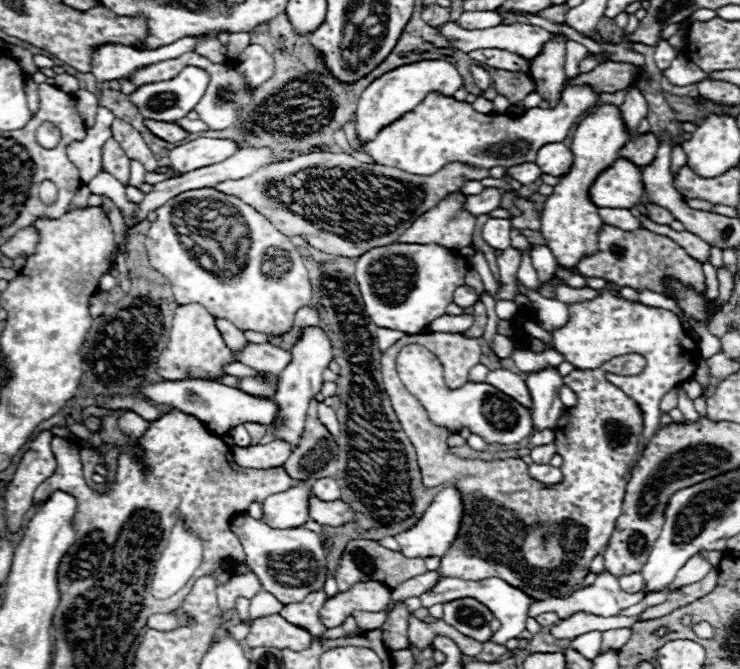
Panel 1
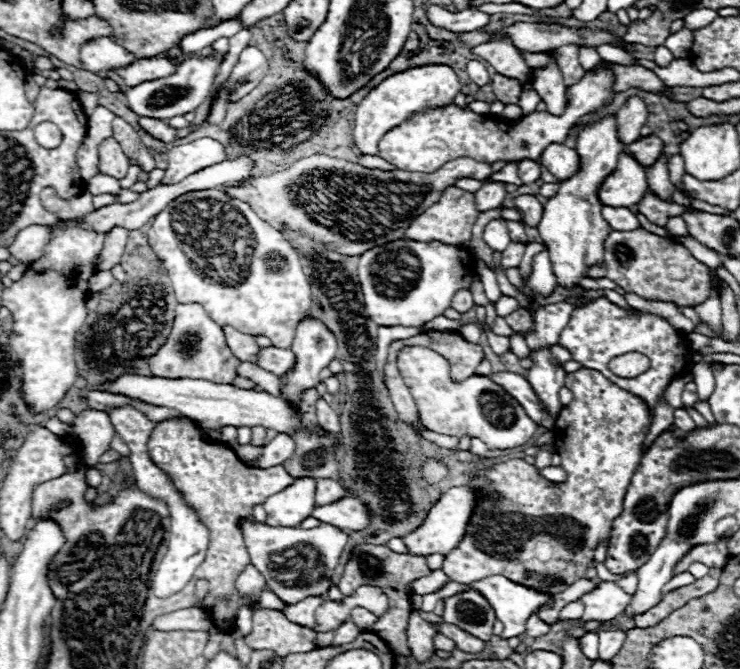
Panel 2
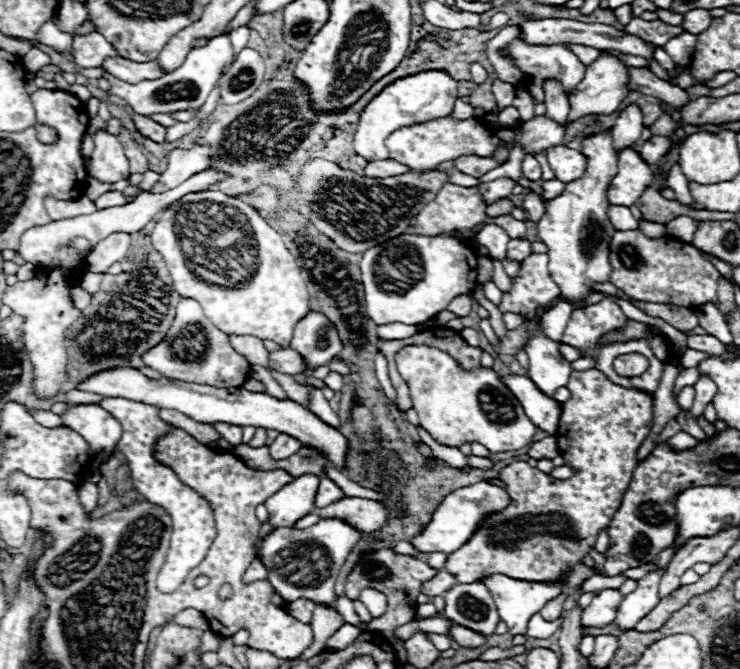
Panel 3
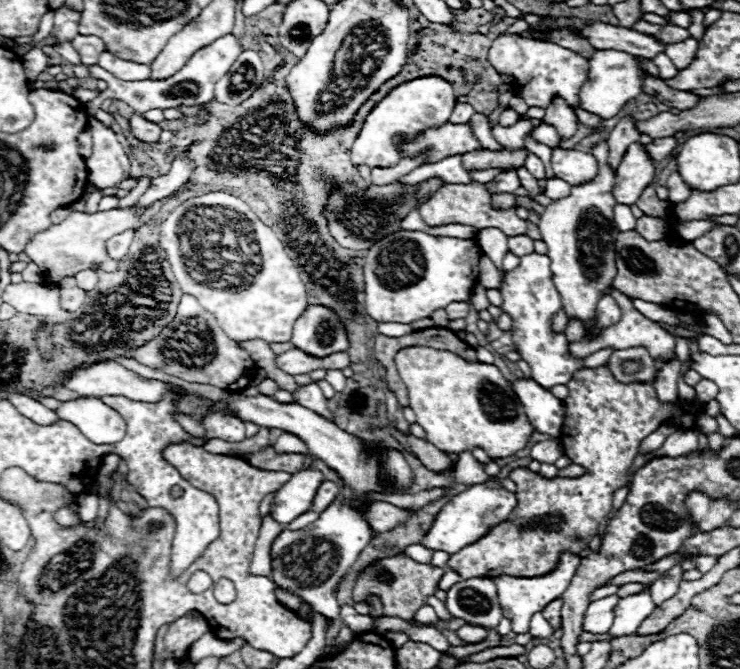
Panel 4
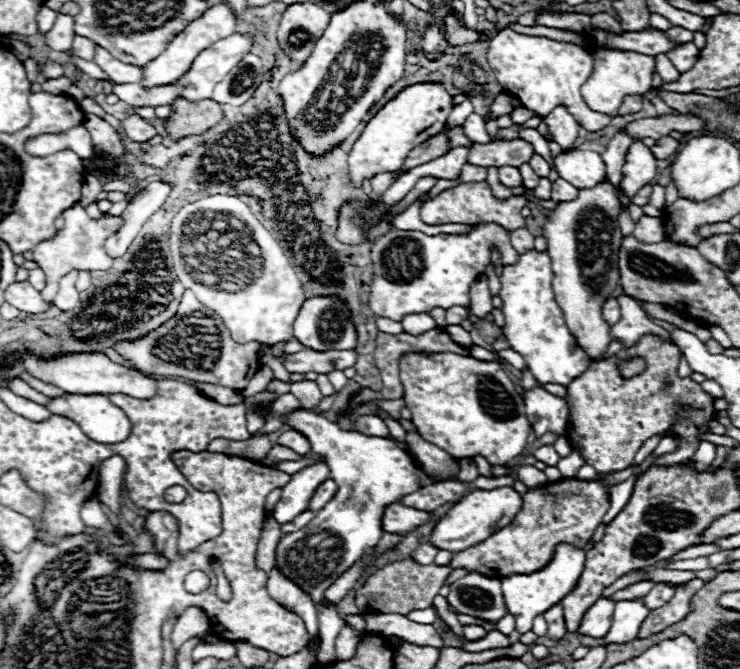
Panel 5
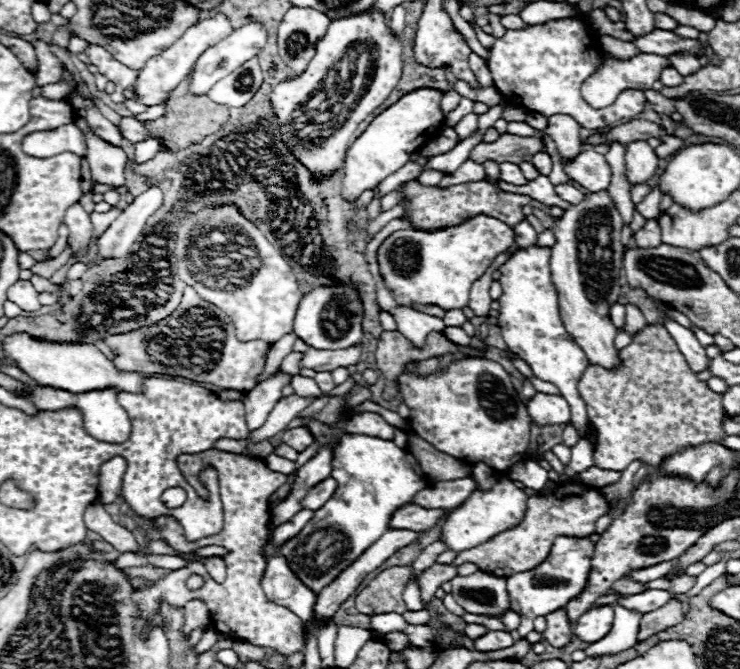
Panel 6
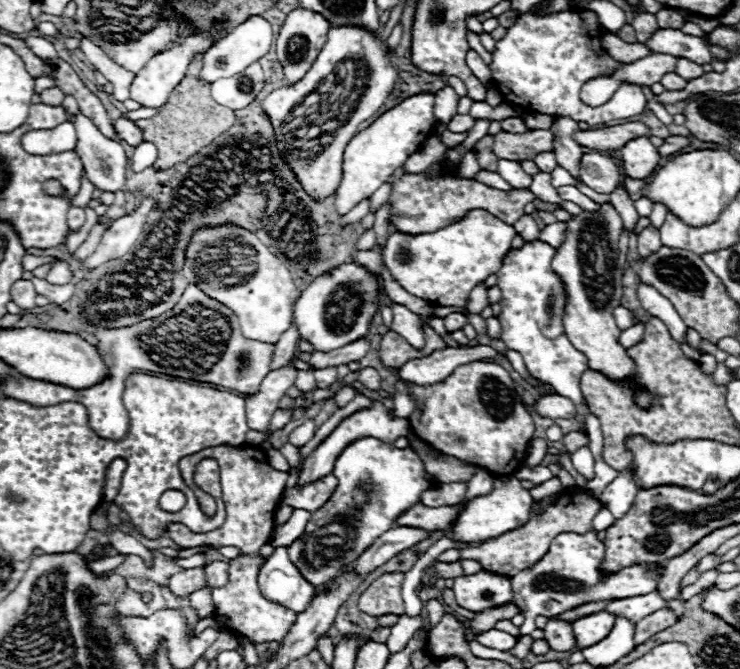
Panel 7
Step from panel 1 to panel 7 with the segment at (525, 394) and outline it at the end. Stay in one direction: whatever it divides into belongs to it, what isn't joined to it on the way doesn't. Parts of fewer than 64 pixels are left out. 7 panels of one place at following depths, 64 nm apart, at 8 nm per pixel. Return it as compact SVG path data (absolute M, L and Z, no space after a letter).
M540 396L540 400L534 404L534 410L542 416L542 418L574 418L574 404L570 400L566 400L564 396Z

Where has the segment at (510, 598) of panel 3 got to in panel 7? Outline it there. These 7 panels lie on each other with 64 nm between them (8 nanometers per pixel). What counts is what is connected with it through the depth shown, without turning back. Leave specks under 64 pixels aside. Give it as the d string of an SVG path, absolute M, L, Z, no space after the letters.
M566 532L566 534L560 534L552 542L548 554L538 564L512 576L510 578L512 592L514 592L512 602L518 606L520 614L524 616L524 624L520 626L520 636L528 636L532 630L536 630L536 626L534 626L536 616L550 618L550 616L562 614L566 610L572 610L574 606L580 606L584 602L630 598L630 596L648 594L652 590L656 590L658 576L646 576L646 570L650 566L636 564L636 566L624 568L616 574L602 578L598 572L602 558L604 558L604 544L598 540L596 532L588 532L584 536Z

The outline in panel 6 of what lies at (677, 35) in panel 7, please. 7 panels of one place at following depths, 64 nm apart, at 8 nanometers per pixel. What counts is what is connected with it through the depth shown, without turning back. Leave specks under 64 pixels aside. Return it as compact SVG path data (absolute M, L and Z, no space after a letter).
M652 30L650 34L634 36L630 40L630 44L640 48L640 52L662 52L662 56L668 56L668 54L674 54L674 52L680 52L680 50L700 52L696 40L680 38L672 30Z

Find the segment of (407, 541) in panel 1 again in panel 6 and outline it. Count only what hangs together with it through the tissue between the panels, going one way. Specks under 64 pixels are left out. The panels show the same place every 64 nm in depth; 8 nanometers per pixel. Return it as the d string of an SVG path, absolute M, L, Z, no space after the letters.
M504 476L488 492L474 492L446 516L440 530L440 542L444 542L454 552L478 546L492 536L516 526L526 512L526 500L528 496L516 488L508 476Z

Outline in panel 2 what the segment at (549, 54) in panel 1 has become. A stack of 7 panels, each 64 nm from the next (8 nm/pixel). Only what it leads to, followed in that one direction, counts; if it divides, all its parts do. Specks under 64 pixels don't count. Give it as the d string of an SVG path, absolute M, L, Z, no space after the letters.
M550 60L550 64L546 64L544 68L532 72L532 88L546 102L548 112L562 114L566 106L566 84L556 60Z

